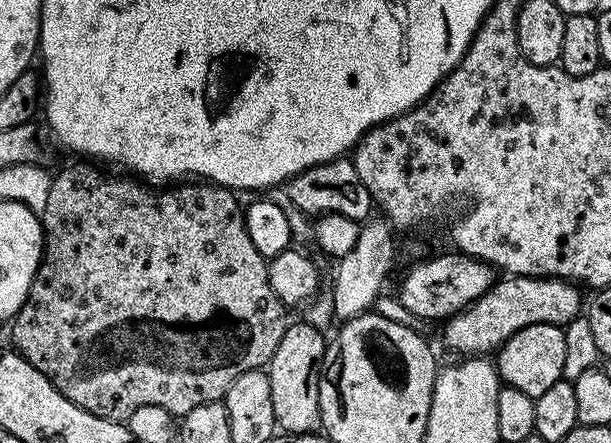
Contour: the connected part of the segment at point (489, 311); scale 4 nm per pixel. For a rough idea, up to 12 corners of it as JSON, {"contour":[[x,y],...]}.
{"contour":[[498,279],[444,321],[445,344],[489,354],[523,326],[569,326],[576,283]]}

